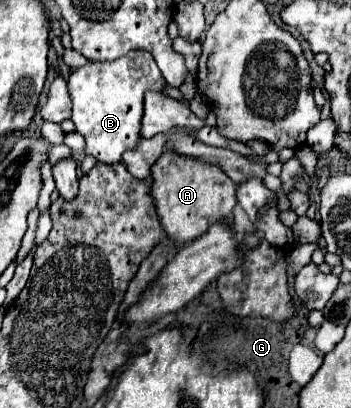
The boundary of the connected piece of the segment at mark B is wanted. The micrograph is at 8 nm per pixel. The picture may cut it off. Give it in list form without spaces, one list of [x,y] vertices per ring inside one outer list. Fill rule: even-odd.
[[[130,50],[118,60],[96,62],[76,68],[68,78],[68,90],[72,96],[72,122],[86,140],[86,154],[100,164],[116,164],[126,150],[134,148],[140,136],[140,124],[144,114],[144,92],[164,92],[166,82],[150,54],[146,50]]]

